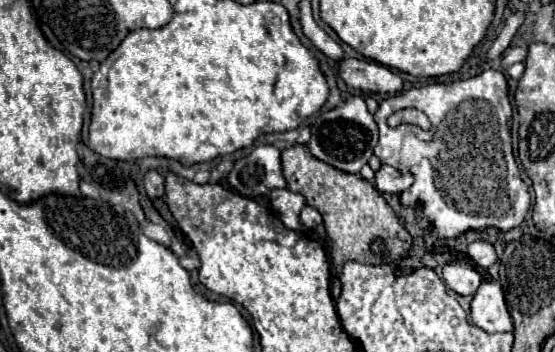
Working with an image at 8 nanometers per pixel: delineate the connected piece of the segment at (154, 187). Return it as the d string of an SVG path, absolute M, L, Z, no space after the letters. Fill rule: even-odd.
M148 170L144 174L144 186L146 186L146 192L152 200L164 196L164 178L156 170Z

